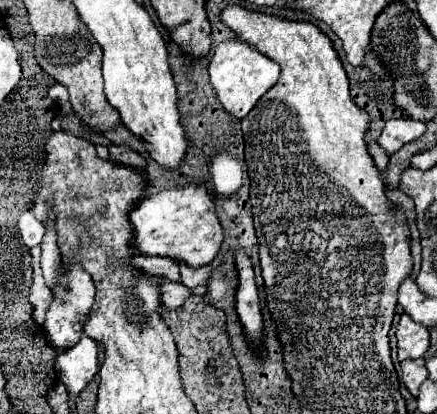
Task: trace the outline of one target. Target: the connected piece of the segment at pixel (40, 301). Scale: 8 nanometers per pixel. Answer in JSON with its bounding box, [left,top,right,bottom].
[28,247,50,325]

